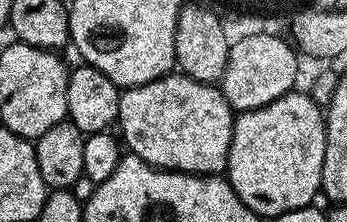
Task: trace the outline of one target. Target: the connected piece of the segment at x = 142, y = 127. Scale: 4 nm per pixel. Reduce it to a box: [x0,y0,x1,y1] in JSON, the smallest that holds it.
[116,72,235,176]

